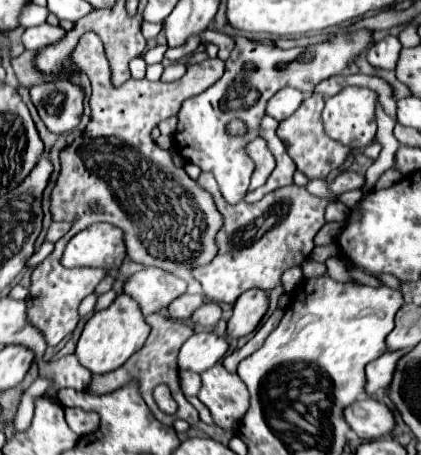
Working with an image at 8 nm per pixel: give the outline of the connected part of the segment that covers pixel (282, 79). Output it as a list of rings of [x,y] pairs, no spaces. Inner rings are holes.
[[[341,29],[337,35],[323,43],[285,51],[275,45],[235,37],[235,49],[225,61],[223,77],[203,93],[183,103],[173,149],[185,161],[199,165],[201,171],[211,171],[227,203],[239,203],[249,189],[249,179],[253,173],[253,163],[245,153],[245,145],[259,135],[259,121],[265,115],[267,101],[283,87],[295,87],[303,93],[311,93],[319,81],[343,73],[349,63],[355,61],[359,53],[371,45],[371,41],[373,31],[369,29]],[[233,119],[243,121],[247,127],[247,131],[239,137],[227,133],[227,125]]]

